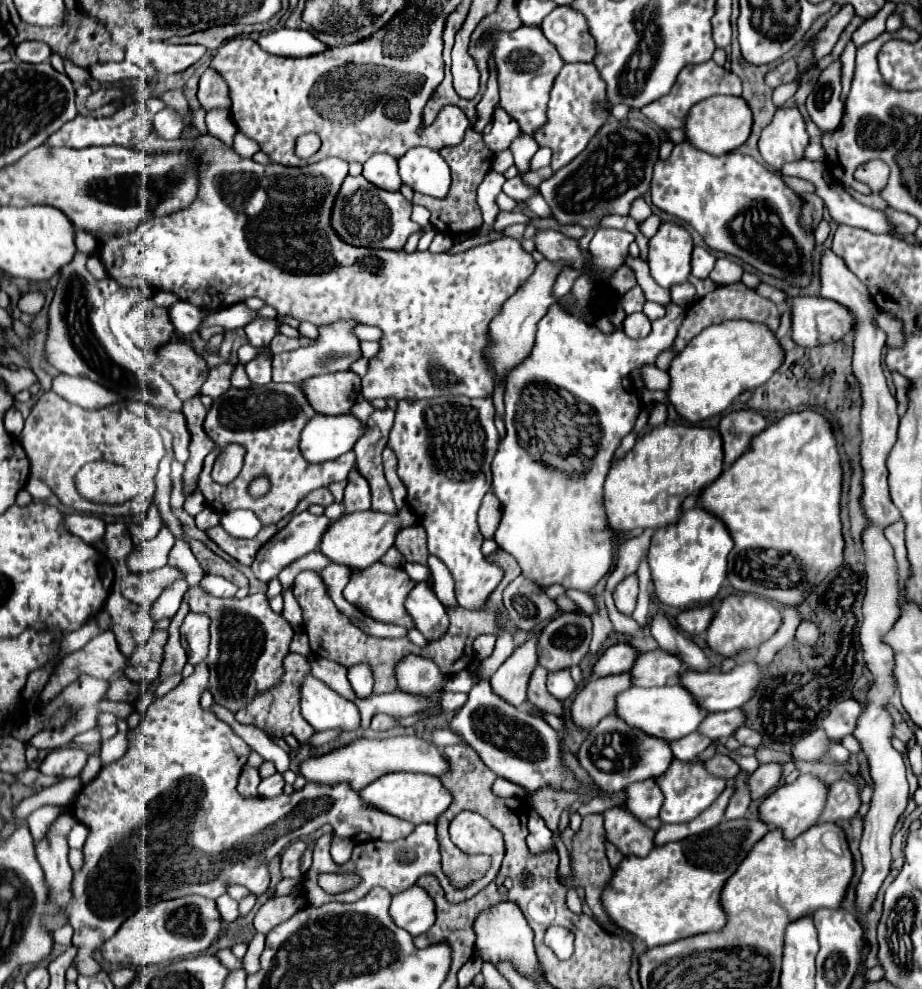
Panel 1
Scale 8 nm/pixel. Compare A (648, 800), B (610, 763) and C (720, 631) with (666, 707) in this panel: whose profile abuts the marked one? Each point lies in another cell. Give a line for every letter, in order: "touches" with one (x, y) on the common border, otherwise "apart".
A: apart
B: touches (639, 729)
C: apart

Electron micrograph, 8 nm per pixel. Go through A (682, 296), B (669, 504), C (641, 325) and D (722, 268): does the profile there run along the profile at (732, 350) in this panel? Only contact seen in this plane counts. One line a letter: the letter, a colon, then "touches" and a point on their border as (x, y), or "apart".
A: apart
B: touches (691, 424)
C: apart
D: apart

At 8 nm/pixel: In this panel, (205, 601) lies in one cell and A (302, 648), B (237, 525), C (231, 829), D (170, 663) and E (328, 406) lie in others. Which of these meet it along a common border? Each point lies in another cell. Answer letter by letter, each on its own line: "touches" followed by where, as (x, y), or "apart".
A: touches (291, 641)
B: apart
C: touches (208, 673)
D: touches (187, 603)
E: apart

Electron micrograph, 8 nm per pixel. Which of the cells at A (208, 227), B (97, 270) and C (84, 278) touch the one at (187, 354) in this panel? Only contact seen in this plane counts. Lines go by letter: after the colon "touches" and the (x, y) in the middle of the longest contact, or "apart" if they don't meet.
A: apart
B: apart
C: touches (173, 386)

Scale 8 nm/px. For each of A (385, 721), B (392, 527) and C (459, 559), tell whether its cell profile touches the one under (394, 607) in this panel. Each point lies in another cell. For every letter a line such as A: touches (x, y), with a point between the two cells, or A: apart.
A: apart
B: touches (366, 567)
C: apart

